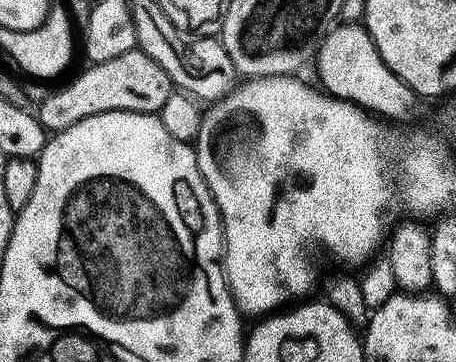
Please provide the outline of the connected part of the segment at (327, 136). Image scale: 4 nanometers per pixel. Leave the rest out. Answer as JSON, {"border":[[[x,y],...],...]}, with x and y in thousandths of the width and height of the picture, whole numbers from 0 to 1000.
{"border":[[[634,207],[627,213],[546,213],[529,221],[524,232],[511,243],[509,254],[498,257],[493,268],[467,282],[445,315],[441,356],[434,367],[434,381],[425,390],[425,409],[430,417],[430,448],[436,450],[436,470],[443,472],[445,500],[454,506],[454,517],[463,530],[474,569],[480,575],[482,605],[491,627],[491,704],[487,713],[487,729],[491,735],[491,762],[500,768],[500,801],[507,804],[507,820],[515,831],[518,854],[533,870],[544,876],[553,873],[553,881],[570,881],[581,870],[612,856],[616,848],[629,845],[634,837],[647,834],[651,826],[667,826],[678,818],[675,809],[684,798],[684,732],[675,724],[675,677],[704,677],[719,699],[730,699],[746,721],[757,721],[763,732],[781,732],[787,721],[805,724],[809,713],[818,707],[816,696],[833,677],[846,655],[846,633],[842,644],[842,586],[851,577],[851,564],[860,555],[860,445],[851,431],[860,423],[860,409],[868,401],[868,378],[860,367],[833,370],[833,356],[825,348],[827,326],[809,318],[800,304],[792,301],[787,290],[776,290],[768,279],[746,279],[741,271],[721,262],[719,257],[704,251],[700,243],[682,246],[667,224],[656,224],[660,215],[649,207]]]}

